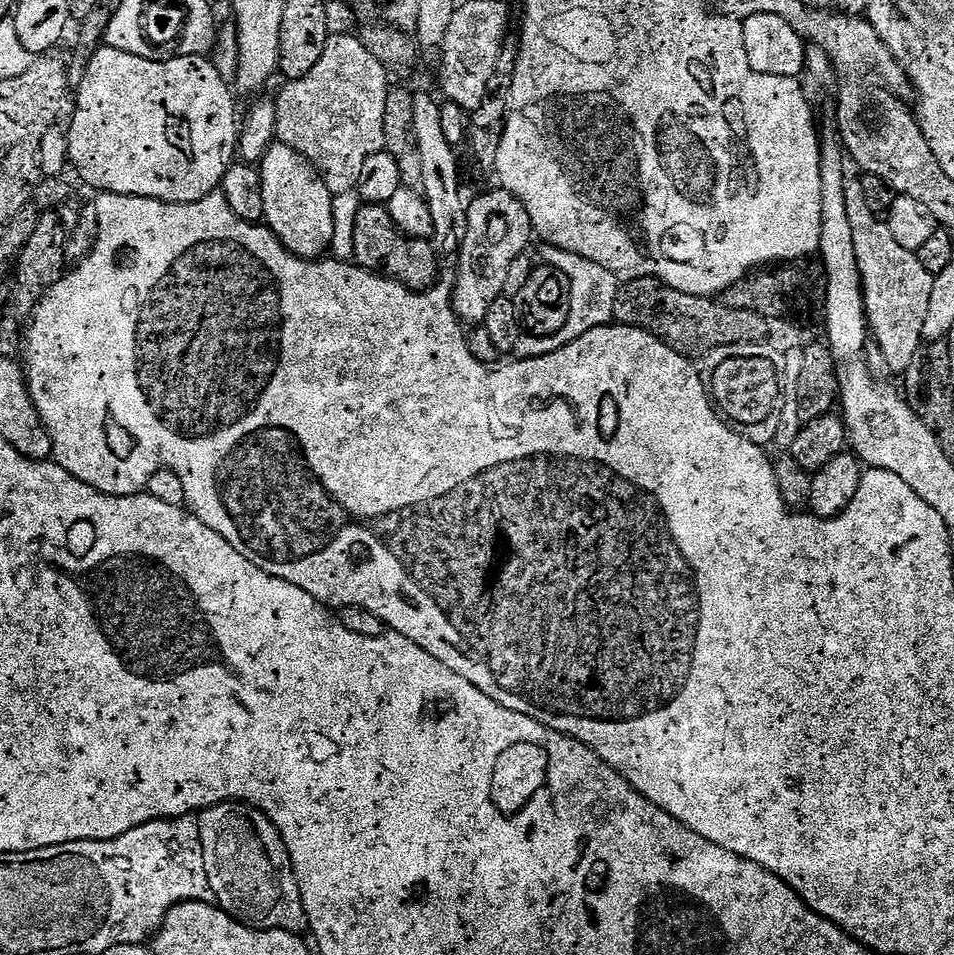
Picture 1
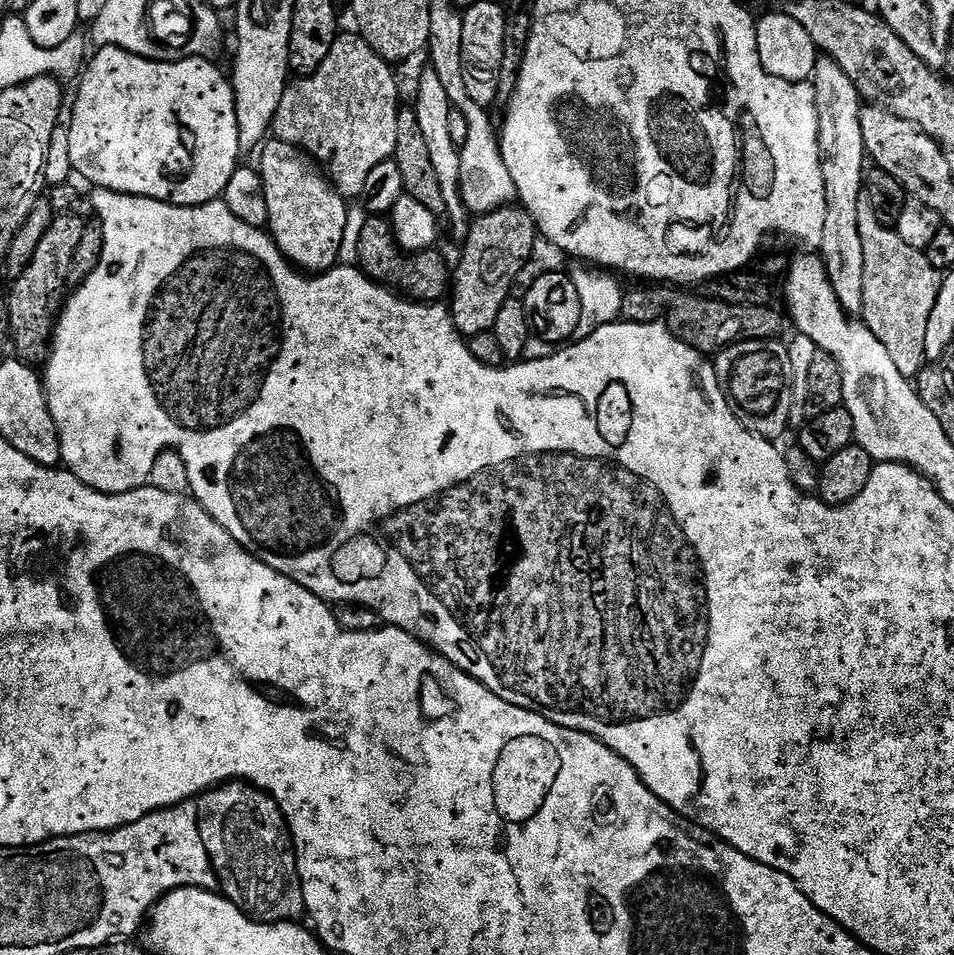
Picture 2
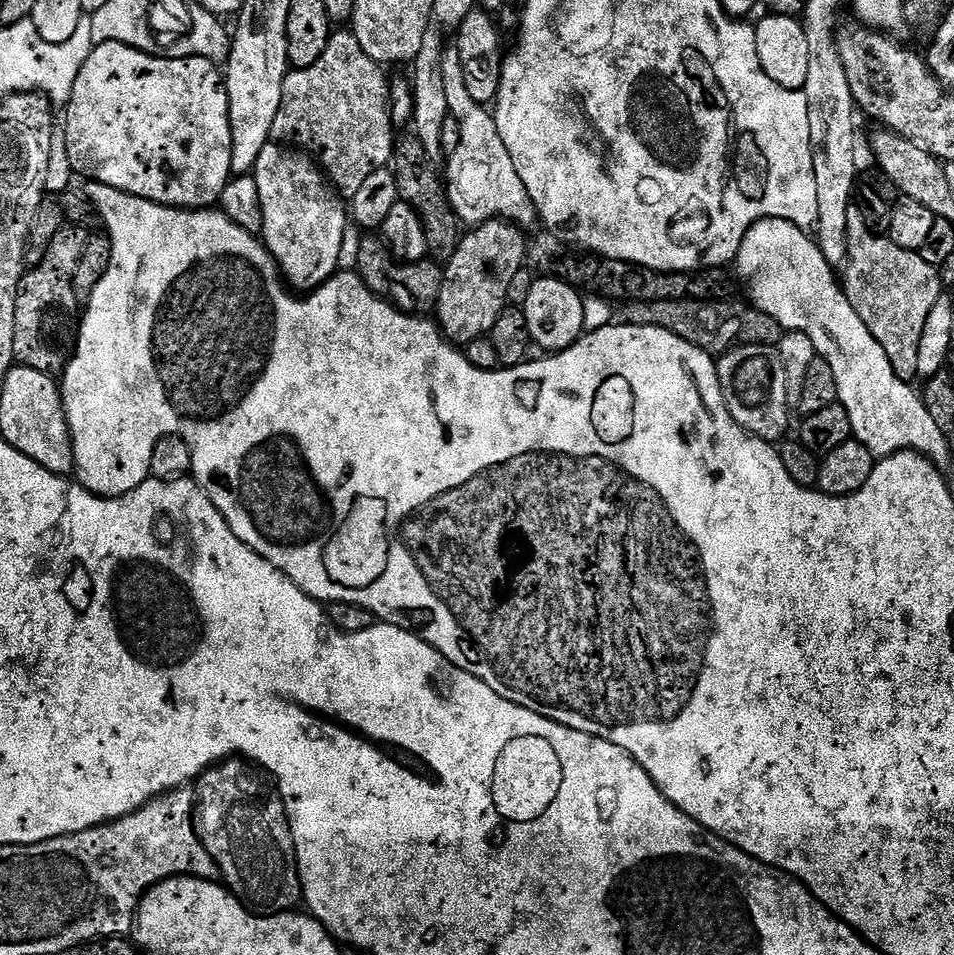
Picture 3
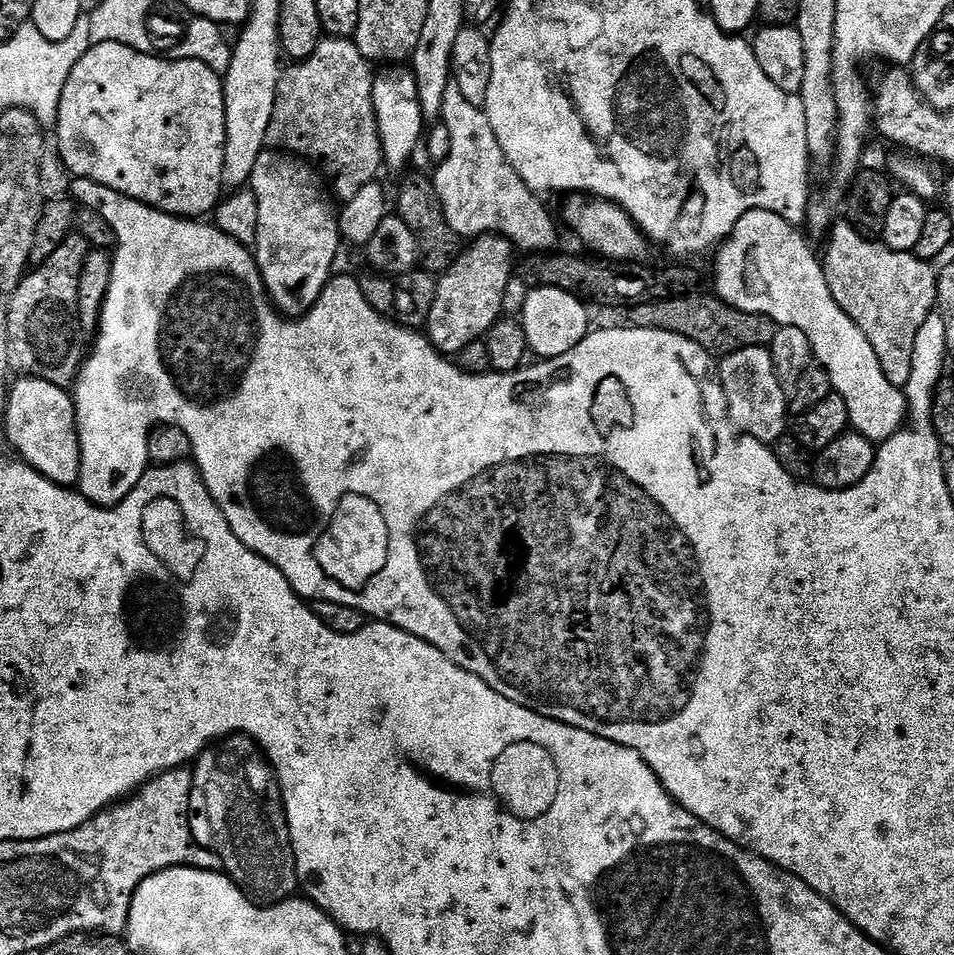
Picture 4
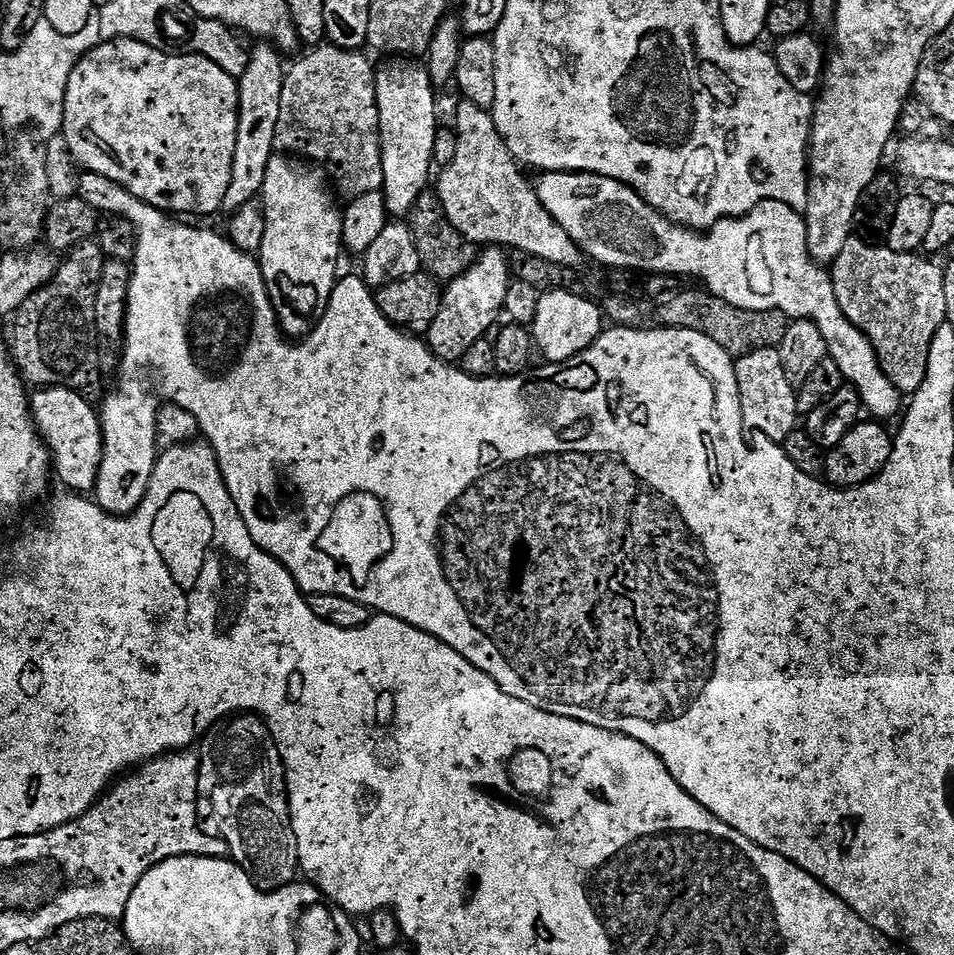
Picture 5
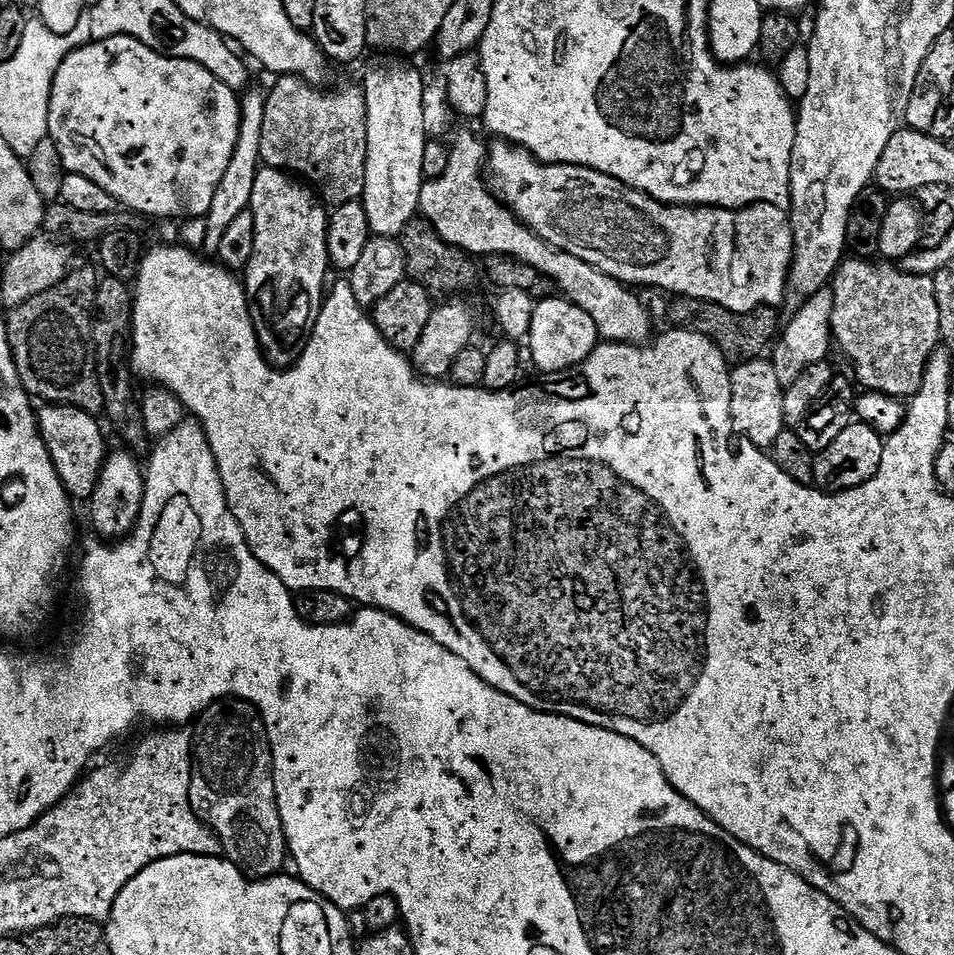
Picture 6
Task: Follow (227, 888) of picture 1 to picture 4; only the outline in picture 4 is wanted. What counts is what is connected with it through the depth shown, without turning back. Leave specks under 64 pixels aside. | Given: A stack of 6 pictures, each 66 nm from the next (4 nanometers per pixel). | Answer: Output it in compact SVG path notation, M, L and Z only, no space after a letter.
M237 734L208 745L194 761L192 771L192 807L189 826L201 848L208 848L228 864L231 875L251 899L257 902L287 900L297 891L295 879L272 880L290 864L292 839L283 815L267 816L264 799L274 773L256 741Z

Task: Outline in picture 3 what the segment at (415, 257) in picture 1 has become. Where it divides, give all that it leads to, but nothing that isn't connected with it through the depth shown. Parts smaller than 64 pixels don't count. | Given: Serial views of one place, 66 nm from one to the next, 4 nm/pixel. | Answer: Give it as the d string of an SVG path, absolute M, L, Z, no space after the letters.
M368 234L361 239L360 253L358 254L358 262L356 263L354 272L361 285L367 288L369 292L373 292L374 295L381 298L387 298L395 307L399 308L400 311L409 314L431 313L436 307L440 287L444 281L444 268L441 267L439 263L433 262L428 258L419 260L413 264L401 263L398 266L397 261L389 255L388 248L385 246L383 239L376 234Z

